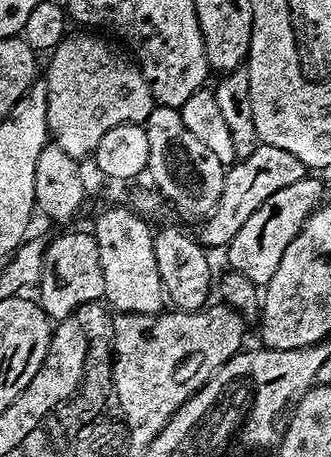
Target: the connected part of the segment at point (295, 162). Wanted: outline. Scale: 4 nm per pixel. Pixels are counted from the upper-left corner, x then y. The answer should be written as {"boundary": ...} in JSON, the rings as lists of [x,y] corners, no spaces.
{"boundary":[[[258,142],[255,153],[251,157],[234,162],[226,170],[223,181],[223,193],[219,197],[219,205],[209,215],[209,218],[200,224],[199,239],[206,248],[228,248],[230,241],[243,229],[243,221],[271,197],[271,193],[279,193],[279,189],[287,189],[287,185],[295,185],[295,181],[306,178],[307,169],[299,157],[287,153],[283,149],[275,149],[275,145]]]}

